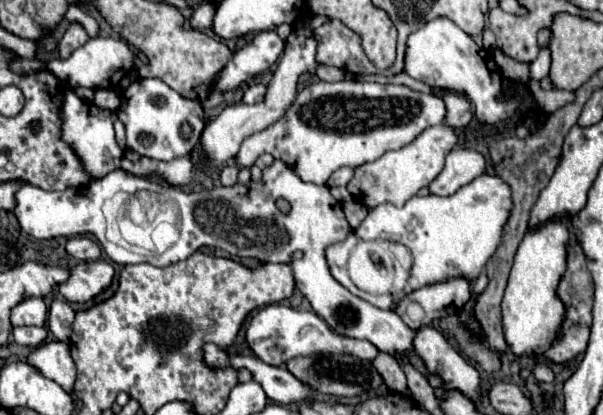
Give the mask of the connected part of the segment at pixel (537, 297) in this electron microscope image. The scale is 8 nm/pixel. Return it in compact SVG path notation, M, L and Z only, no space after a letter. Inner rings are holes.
M566 220L548 222L538 230L530 230L520 242L502 302L504 336L516 356L542 354L558 336L564 320L564 304L556 296L556 286L566 270L566 242Z

